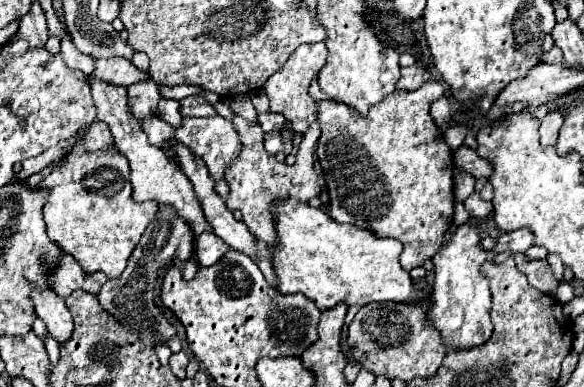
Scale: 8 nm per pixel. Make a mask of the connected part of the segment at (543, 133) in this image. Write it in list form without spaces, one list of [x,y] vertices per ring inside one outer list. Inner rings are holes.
[[[549,112],[549,114],[541,120],[541,128],[539,128],[541,148],[549,148],[549,146],[555,144],[561,124],[563,124],[563,116],[561,116],[559,112]]]

